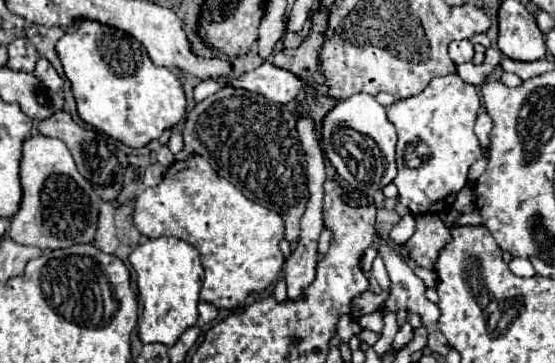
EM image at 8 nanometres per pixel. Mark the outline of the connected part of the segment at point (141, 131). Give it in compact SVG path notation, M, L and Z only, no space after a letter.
M76 20L74 26L74 32L66 32L56 42L56 52L72 84L78 114L86 124L130 148L142 148L150 140L160 138L166 128L184 120L186 96L180 80L168 68L154 66L134 36L96 20Z

